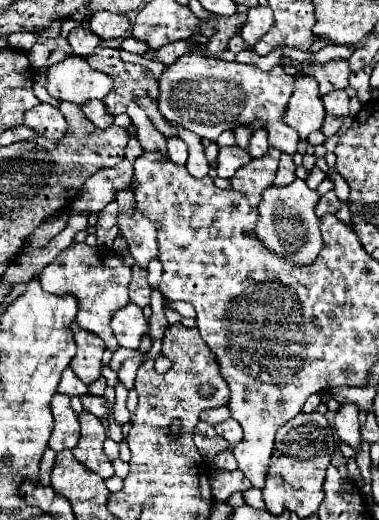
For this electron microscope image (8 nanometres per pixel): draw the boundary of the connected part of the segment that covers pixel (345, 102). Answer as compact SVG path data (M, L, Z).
M335 90L333 94L325 94L321 100L325 104L325 122L321 132L325 136L335 136L343 120L349 116L349 96L345 90Z

